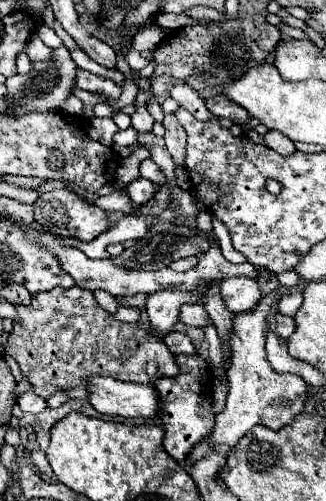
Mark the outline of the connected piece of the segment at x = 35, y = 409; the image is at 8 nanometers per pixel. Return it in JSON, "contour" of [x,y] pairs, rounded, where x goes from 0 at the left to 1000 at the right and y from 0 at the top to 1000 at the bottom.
{"contour":[[[80,780],[74,788],[61,788],[55,808],[74,824],[129,824],[147,812],[141,796],[123,796],[104,780]]]}

